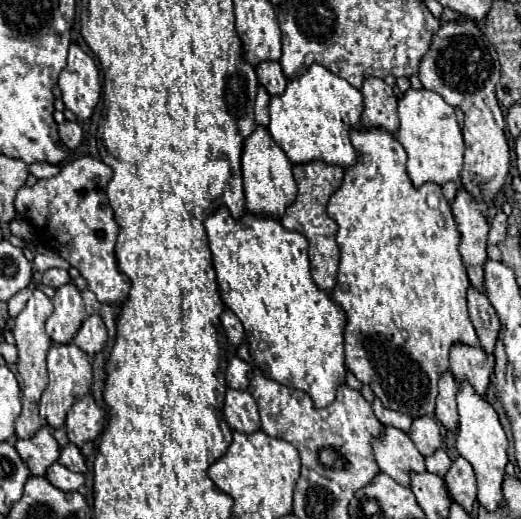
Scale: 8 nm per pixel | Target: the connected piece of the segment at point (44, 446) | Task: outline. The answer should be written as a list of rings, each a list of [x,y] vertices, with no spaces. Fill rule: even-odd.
[[[42,425],[36,431],[36,435],[30,439],[18,439],[16,449],[24,459],[24,463],[30,467],[32,475],[38,475],[38,477],[42,477],[46,469],[54,461],[58,461],[58,451],[60,451],[48,425]]]

